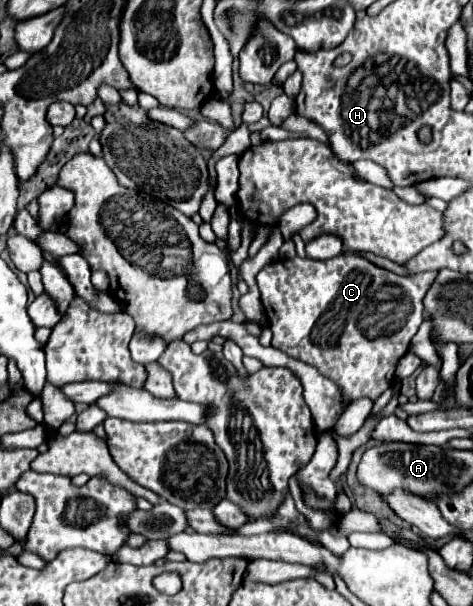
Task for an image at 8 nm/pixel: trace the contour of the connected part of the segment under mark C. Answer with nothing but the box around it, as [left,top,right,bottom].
[257,254,437,400]

